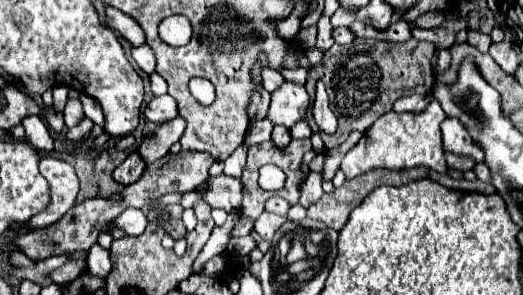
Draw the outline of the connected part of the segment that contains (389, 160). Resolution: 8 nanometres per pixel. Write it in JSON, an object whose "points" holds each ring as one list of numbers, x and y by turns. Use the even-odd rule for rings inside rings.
{"points":[[436,99,428,103,428,107,422,113,384,113,368,133,362,135,362,139,346,153,342,159,342,171,346,179,358,177,360,173,366,173,368,169,376,167,388,167,388,169,408,169,408,167,430,167,438,173,446,173,446,161,444,161,444,147,440,137,440,121,444,121,446,113,440,107]]}

